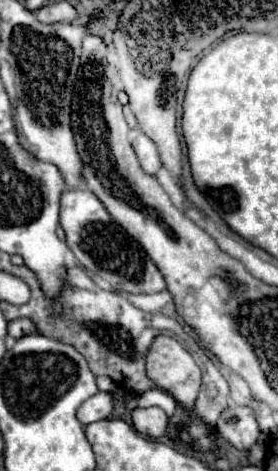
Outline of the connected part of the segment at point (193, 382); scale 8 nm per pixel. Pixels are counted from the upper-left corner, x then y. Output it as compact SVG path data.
M157 336L157 340L153 342L149 354L147 354L147 376L165 392L169 392L177 402L183 404L185 410L181 410L177 416L173 416L169 420L169 436L175 438L175 426L179 422L185 420L185 414L193 408L193 402L199 394L199 388L201 388L201 370L199 366L195 364L195 360L191 358L191 354L175 340L175 338L169 338L169 336Z

